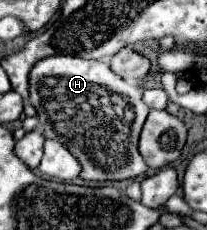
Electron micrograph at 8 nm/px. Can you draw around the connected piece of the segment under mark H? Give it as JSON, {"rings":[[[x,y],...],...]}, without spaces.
{"rings":[[[53,55],[39,59],[29,71],[29,101],[37,109],[37,119],[45,137],[63,143],[81,163],[81,179],[87,181],[119,181],[147,173],[147,165],[137,151],[141,127],[149,115],[149,107],[141,99],[141,87],[129,85],[115,75],[103,61],[87,61],[71,55]]]}

